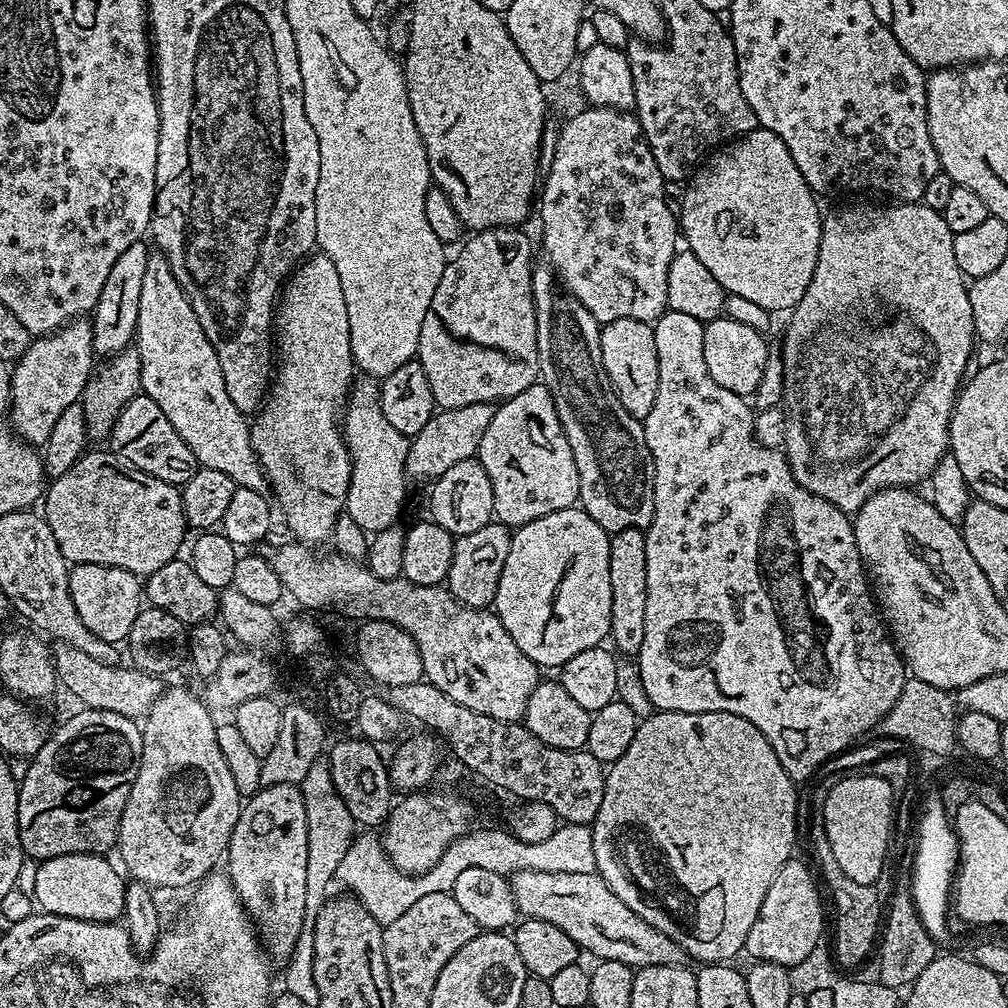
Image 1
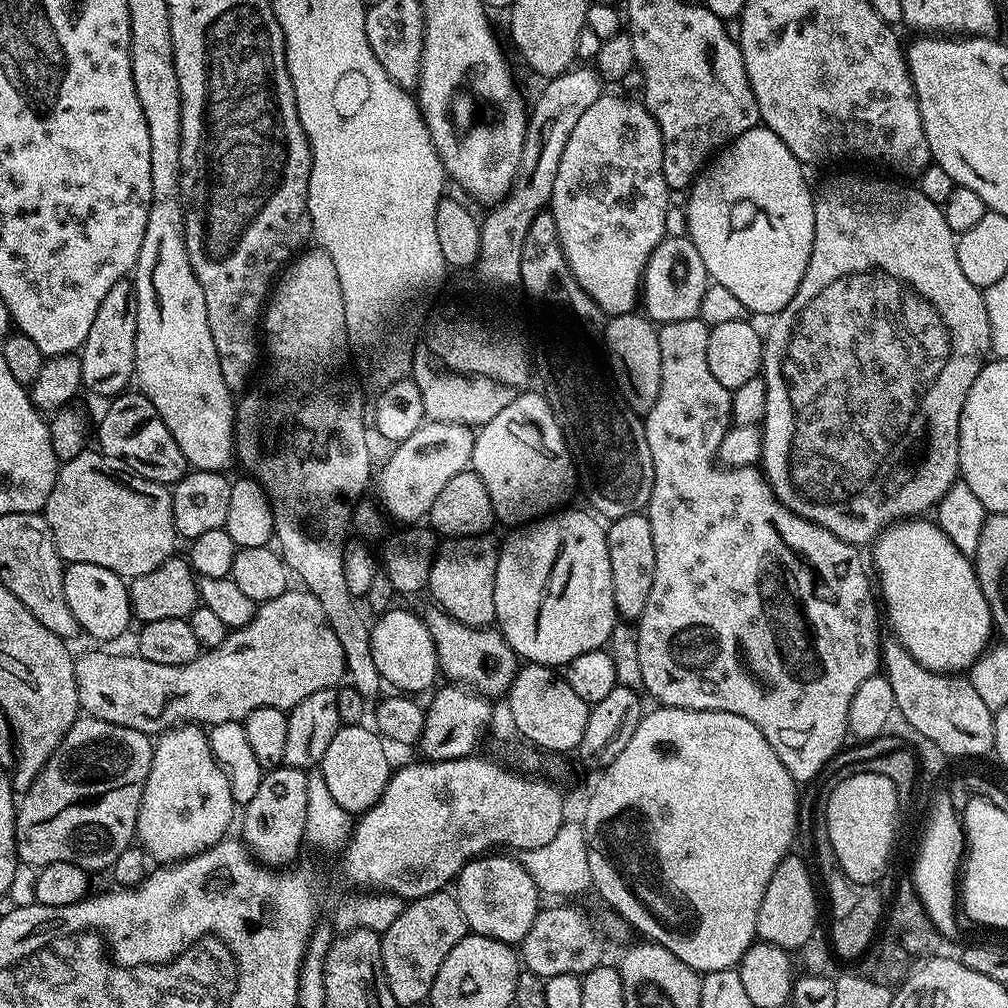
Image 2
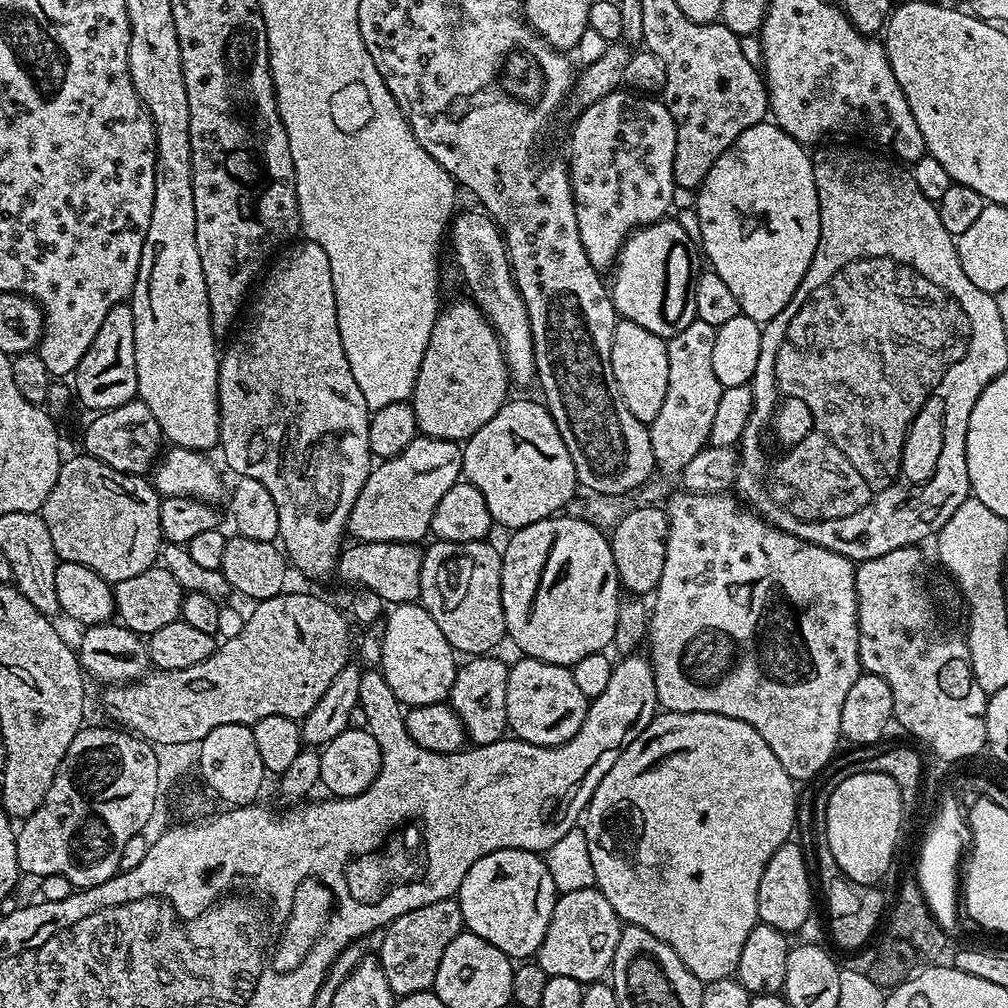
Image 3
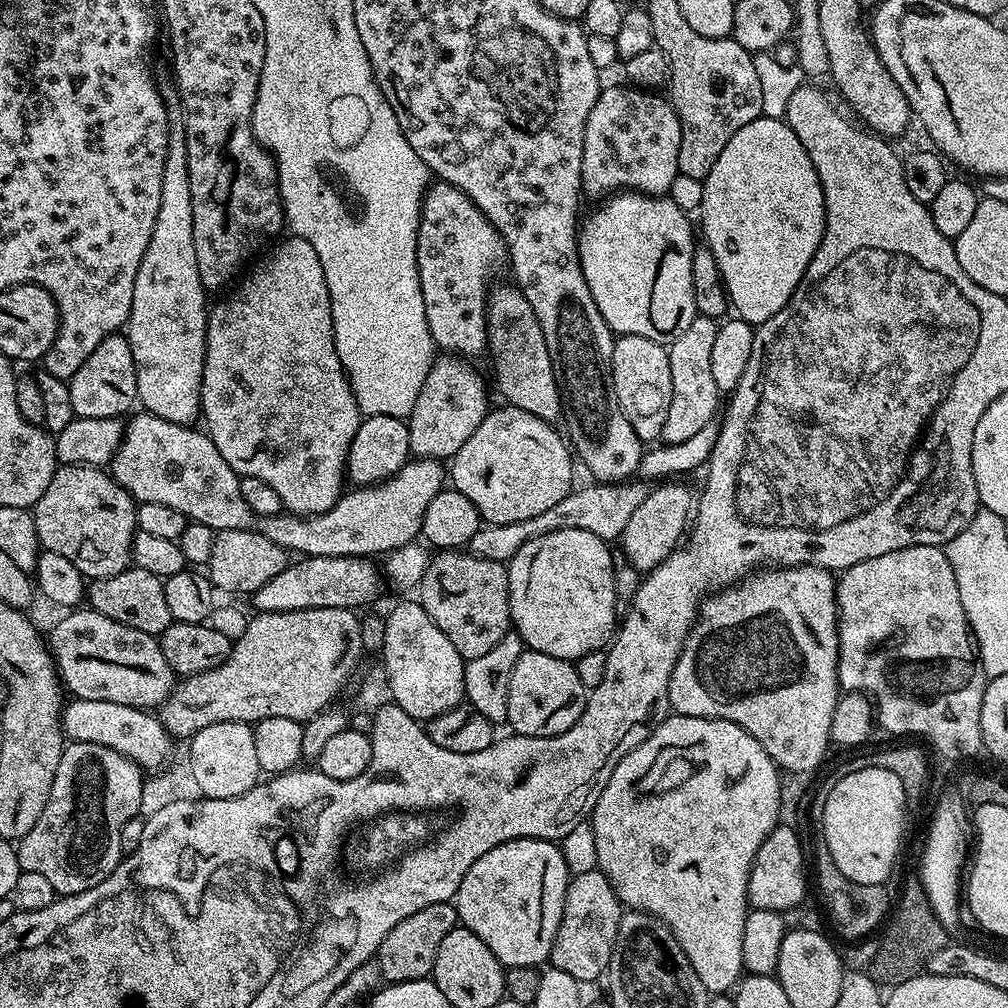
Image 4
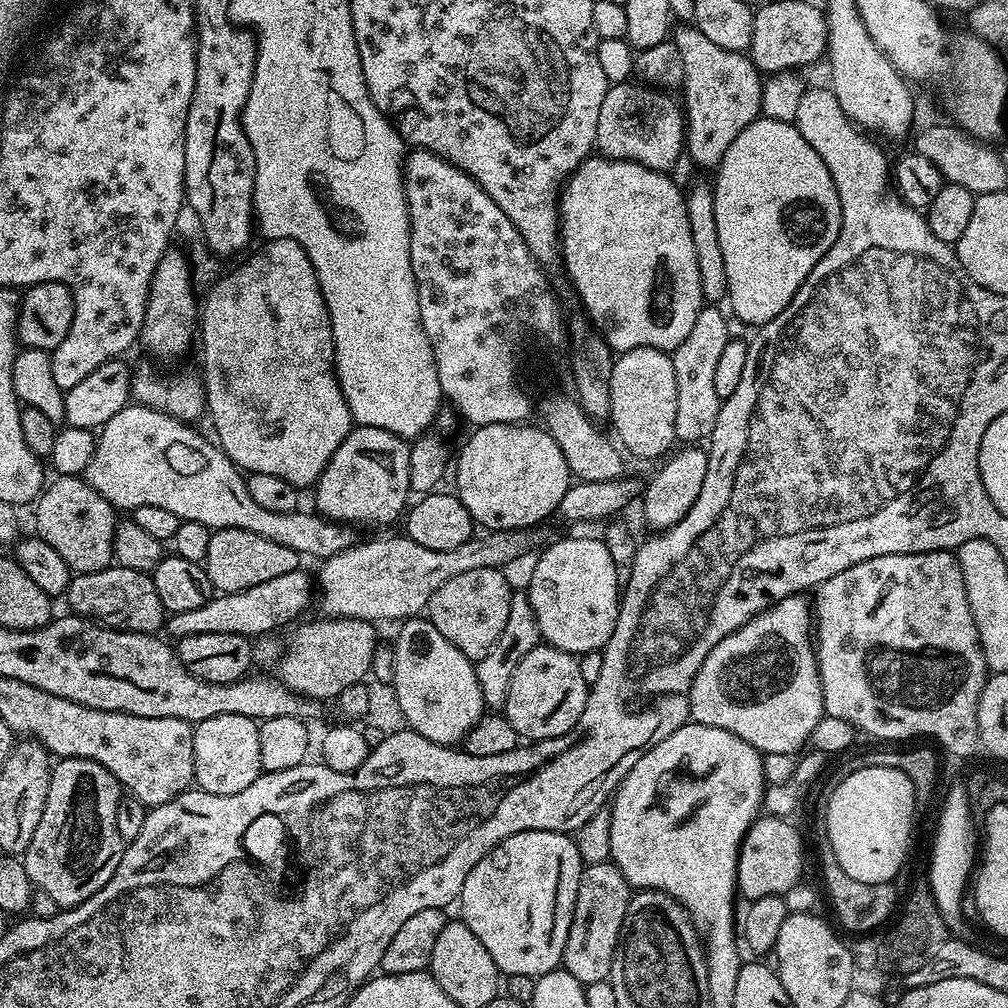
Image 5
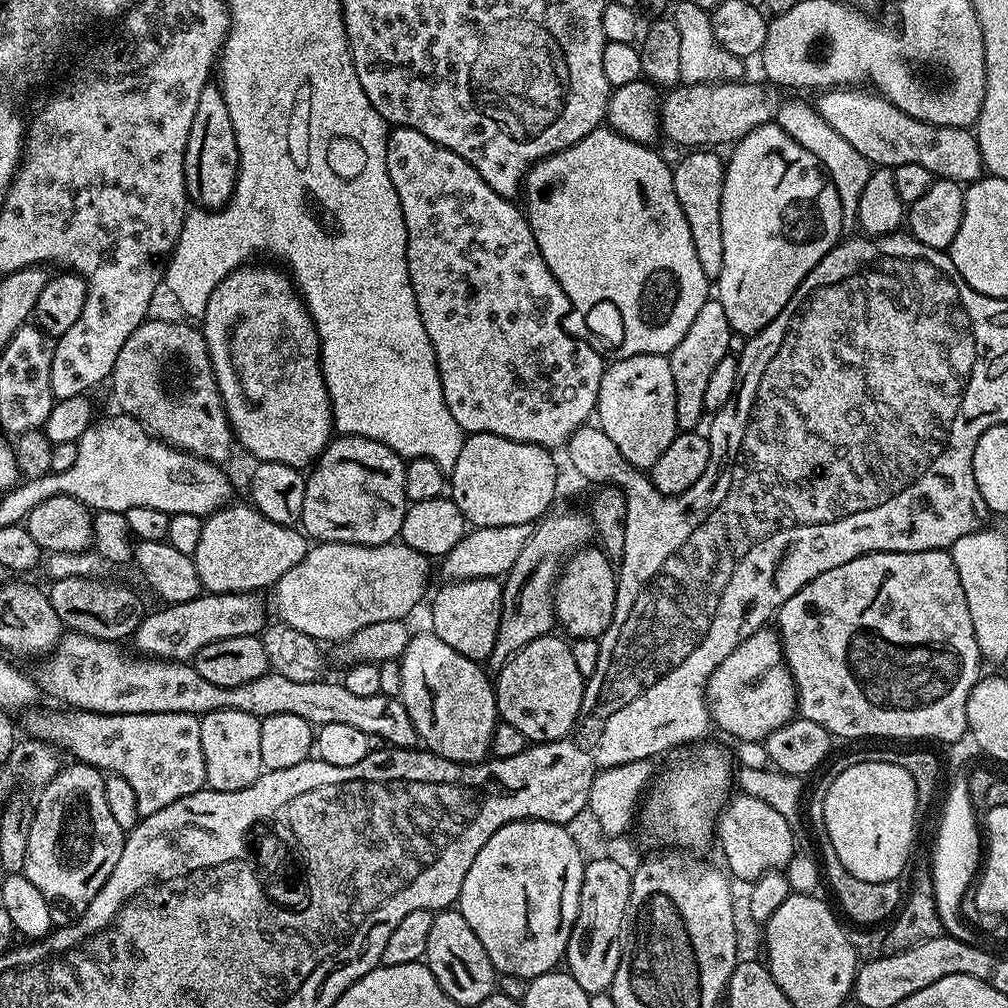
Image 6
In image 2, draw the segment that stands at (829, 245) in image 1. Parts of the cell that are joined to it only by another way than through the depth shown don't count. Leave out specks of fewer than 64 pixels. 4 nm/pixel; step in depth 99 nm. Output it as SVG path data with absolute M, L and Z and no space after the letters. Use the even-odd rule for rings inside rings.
M844 172L826 181L820 192L818 188L814 199L814 246L810 250L806 274L792 301L771 317L768 336L766 332L763 337L762 379L766 386L766 410L762 421L762 471L772 492L796 515L830 530L830 534L842 538L848 544L868 546L893 522L920 518L931 513L953 484L957 483L960 476L960 415L966 394L970 394L970 386L974 378L978 378L992 346L990 320L987 318L983 291L976 288L974 282L970 282L970 278L966 278L958 266L957 233L946 226L943 207L930 202L930 198L926 198L919 187L912 186L903 192L884 180L867 180L856 172ZM943 420L952 424L948 428L949 436L934 437L924 456L912 461L919 454L920 447L927 442L932 424L940 424Z

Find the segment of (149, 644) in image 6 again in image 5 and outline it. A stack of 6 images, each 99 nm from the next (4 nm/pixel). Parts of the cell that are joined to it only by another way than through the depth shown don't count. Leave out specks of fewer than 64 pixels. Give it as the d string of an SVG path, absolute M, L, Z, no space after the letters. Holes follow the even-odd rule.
M297 570L290 574L282 574L278 578L269 578L259 586L250 586L250 590L225 592L213 595L206 606L198 606L198 610L174 612L167 617L166 632L169 637L179 638L190 634L238 634L249 638L259 638L265 634L275 633L275 628L291 622L295 616L303 617L308 603L314 600L314 580Z

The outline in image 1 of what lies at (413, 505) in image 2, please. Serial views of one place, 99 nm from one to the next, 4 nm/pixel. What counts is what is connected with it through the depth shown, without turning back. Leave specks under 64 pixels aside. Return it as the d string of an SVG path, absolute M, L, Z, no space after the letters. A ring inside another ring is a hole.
M474 402L474 406L458 406L437 411L430 418L430 422L422 426L420 433L411 437L405 473L411 479L413 476L416 480L431 482L446 474L446 470L450 470L454 462L473 459L480 451L482 434L486 434L496 410L496 404Z

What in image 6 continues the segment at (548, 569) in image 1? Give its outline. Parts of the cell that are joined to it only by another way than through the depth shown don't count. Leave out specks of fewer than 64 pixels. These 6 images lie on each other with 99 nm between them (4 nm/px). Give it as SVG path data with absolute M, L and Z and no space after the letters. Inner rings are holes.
M585 546L568 557L556 582L554 599L559 627L564 627L563 631L569 637L581 640L603 636L614 618L617 575L613 561L608 559L608 555L599 546Z

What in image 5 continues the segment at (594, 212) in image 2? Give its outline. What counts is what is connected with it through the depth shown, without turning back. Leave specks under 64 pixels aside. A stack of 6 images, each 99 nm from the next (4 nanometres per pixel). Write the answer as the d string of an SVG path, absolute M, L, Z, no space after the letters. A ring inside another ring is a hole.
M625 82L611 85L602 98L602 111L598 114L598 134L596 135L596 148L599 155L607 156L610 160L637 160L655 172L667 173L668 168L676 164L676 159L682 156L686 148L686 121L679 103L671 100L669 93L647 87L640 82Z

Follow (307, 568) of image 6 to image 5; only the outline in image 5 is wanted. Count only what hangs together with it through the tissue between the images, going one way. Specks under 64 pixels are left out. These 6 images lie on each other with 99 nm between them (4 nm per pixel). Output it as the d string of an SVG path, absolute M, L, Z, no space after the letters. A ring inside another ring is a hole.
M528 530L488 532L485 540L473 538L454 550L426 550L426 546L418 546L406 534L380 536L365 544L357 542L319 565L318 604L320 600L323 615L328 618L345 616L373 622L416 618L427 609L434 590L442 582L466 570L503 569L504 564L514 563L531 550L532 535Z

